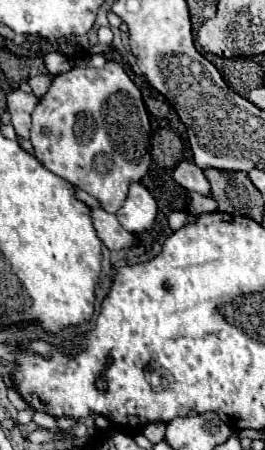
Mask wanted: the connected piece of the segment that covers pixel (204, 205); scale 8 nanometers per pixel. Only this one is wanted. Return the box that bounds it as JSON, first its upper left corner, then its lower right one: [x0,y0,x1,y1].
[187,193,217,215]

